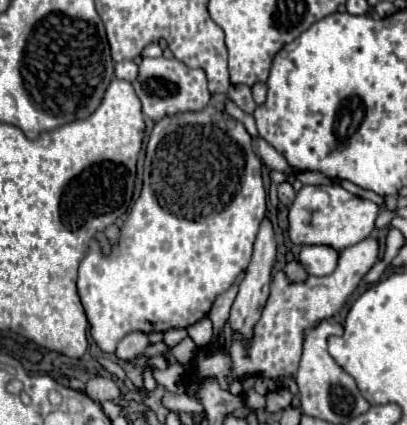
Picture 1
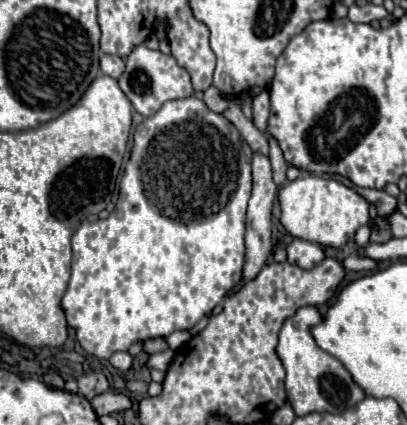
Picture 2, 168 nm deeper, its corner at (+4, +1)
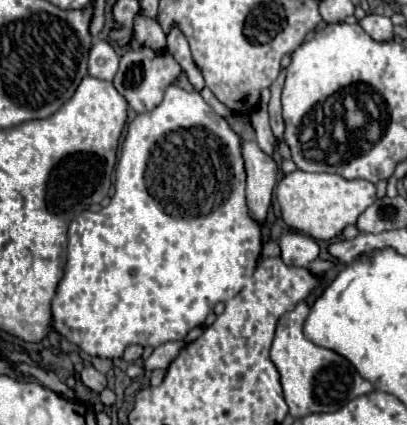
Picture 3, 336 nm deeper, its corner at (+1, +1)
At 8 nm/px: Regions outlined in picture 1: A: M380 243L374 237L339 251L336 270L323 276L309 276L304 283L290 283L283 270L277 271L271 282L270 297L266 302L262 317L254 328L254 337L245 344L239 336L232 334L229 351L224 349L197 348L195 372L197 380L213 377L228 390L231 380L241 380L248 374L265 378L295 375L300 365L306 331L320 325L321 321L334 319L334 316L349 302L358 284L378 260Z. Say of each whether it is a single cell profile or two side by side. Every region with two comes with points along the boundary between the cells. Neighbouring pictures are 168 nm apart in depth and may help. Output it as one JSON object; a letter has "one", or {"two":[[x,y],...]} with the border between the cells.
{"A":"one"}

